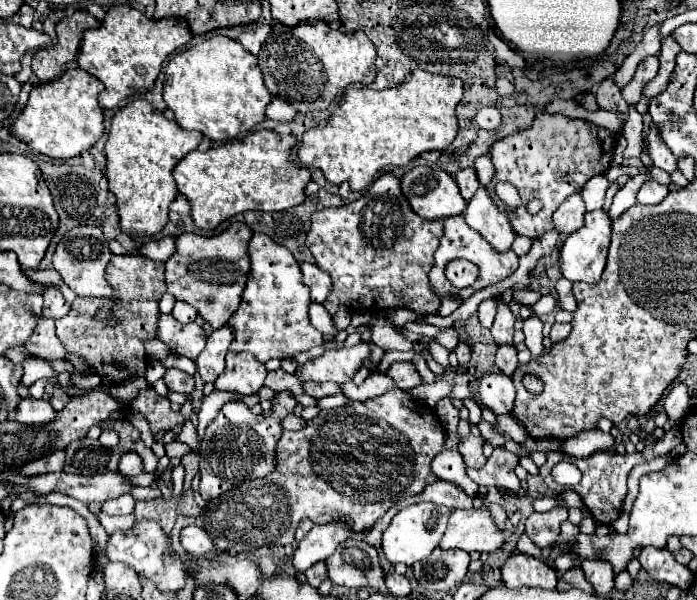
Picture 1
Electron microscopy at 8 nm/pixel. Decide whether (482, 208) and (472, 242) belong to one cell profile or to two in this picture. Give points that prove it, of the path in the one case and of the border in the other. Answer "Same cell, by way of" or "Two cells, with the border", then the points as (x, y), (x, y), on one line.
Two cells, with the border (463, 215), (467, 224), (481, 234), (498, 253), (505, 253), (511, 249)

